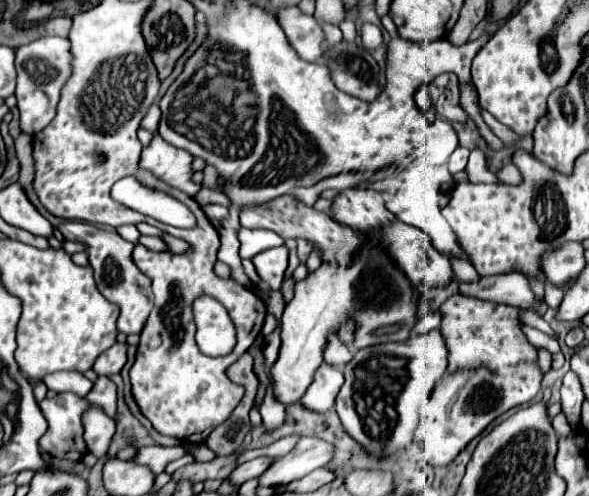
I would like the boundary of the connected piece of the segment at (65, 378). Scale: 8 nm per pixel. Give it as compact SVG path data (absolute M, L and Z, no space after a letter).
M61 371L61 373L51 373L49 377L43 377L43 383L53 389L55 393L61 393L61 391L71 391L71 393L77 393L81 397L85 397L93 383L83 375L83 373L73 373L73 371Z

